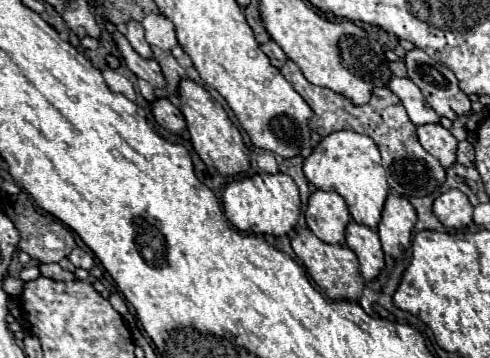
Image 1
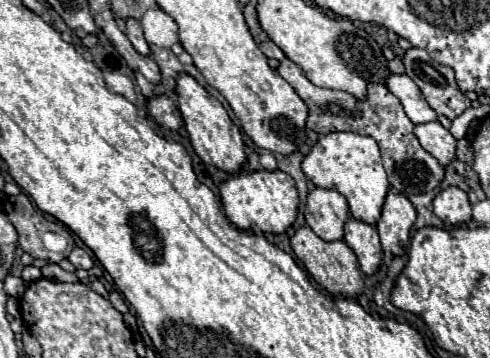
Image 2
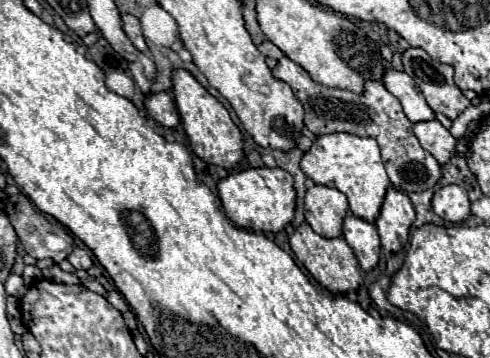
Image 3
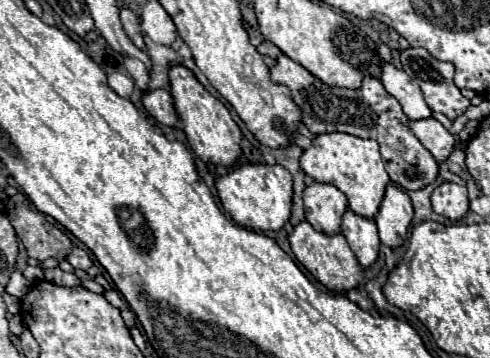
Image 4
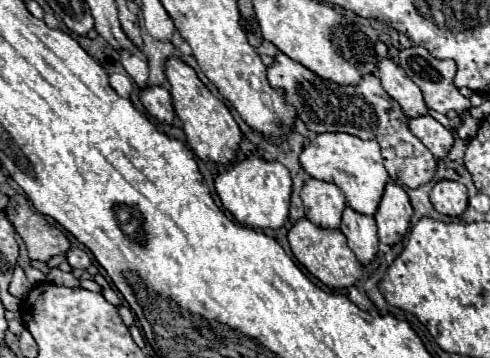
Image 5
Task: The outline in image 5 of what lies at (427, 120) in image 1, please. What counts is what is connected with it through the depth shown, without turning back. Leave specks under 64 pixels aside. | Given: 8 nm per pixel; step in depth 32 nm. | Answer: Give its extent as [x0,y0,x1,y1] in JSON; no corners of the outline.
[378,60,428,118]

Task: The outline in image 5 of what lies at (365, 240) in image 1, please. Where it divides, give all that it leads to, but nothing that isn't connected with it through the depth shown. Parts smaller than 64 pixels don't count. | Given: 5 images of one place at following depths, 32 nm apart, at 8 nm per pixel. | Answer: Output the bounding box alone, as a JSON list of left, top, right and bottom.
[340,208,378,266]

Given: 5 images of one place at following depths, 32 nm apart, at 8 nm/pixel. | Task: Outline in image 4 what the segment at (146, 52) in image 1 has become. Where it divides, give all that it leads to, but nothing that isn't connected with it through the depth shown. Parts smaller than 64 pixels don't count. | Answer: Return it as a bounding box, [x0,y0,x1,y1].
[120,8,144,50]

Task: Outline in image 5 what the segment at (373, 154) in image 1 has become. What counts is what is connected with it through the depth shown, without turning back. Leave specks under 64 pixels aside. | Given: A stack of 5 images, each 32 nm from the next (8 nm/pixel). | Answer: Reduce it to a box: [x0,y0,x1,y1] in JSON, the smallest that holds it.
[300,132,390,216]

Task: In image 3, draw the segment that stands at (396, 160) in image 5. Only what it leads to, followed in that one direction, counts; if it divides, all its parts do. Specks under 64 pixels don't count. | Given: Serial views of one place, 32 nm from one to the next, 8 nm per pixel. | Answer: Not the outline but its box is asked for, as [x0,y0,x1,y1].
[274,56,442,194]

